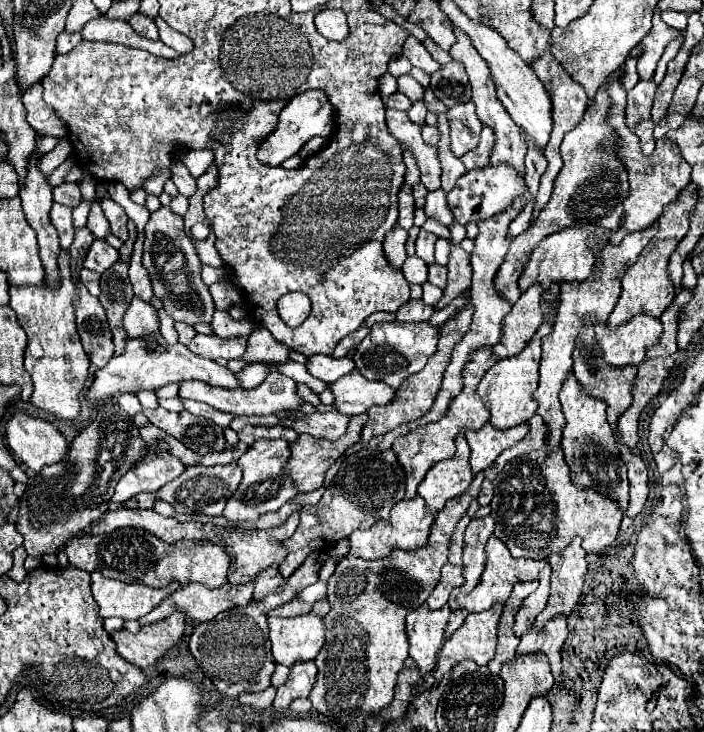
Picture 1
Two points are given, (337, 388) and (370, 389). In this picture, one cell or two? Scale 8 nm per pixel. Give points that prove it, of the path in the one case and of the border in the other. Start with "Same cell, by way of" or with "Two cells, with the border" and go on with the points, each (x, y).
Same cell, by way of (353, 384)

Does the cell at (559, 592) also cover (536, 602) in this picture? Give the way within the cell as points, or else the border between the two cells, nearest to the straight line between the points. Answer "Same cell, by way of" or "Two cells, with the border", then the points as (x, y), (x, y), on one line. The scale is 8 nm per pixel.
Two cells, with the border (533, 627), (538, 614), (546, 608), (550, 597), (551, 566), (548, 564)

